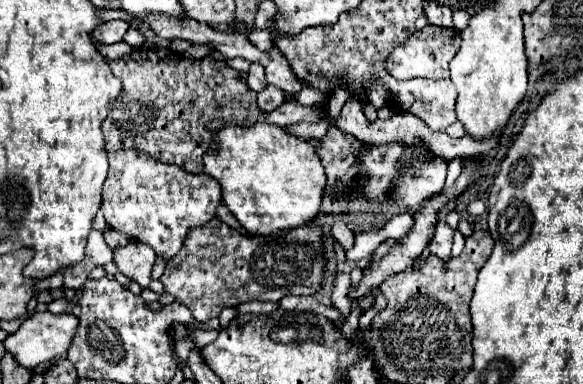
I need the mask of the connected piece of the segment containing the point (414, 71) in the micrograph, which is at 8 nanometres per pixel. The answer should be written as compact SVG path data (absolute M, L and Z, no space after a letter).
M426 24L426 28L414 32L404 44L396 46L394 52L386 58L386 72L396 80L412 80L412 78L450 78L448 64L456 56L460 48L460 32L450 28L440 28Z

